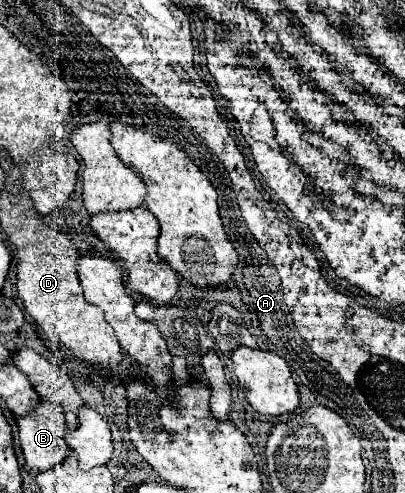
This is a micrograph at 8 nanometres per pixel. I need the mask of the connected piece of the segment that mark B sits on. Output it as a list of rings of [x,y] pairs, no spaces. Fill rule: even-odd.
[[[36,402],[34,414],[18,418],[18,428],[20,448],[32,470],[50,470],[66,458],[68,446],[64,440],[64,412],[58,406]]]

